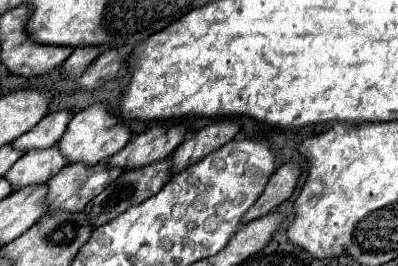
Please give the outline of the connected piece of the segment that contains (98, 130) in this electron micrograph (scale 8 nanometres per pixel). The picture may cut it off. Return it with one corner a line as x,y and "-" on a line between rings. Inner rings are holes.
95,103
83,109
81,113
73,115
63,137
57,141
57,149
69,163
83,163
91,167
97,163
105,163
111,155
121,151
127,141
129,141
129,127
119,117
109,113
107,105

